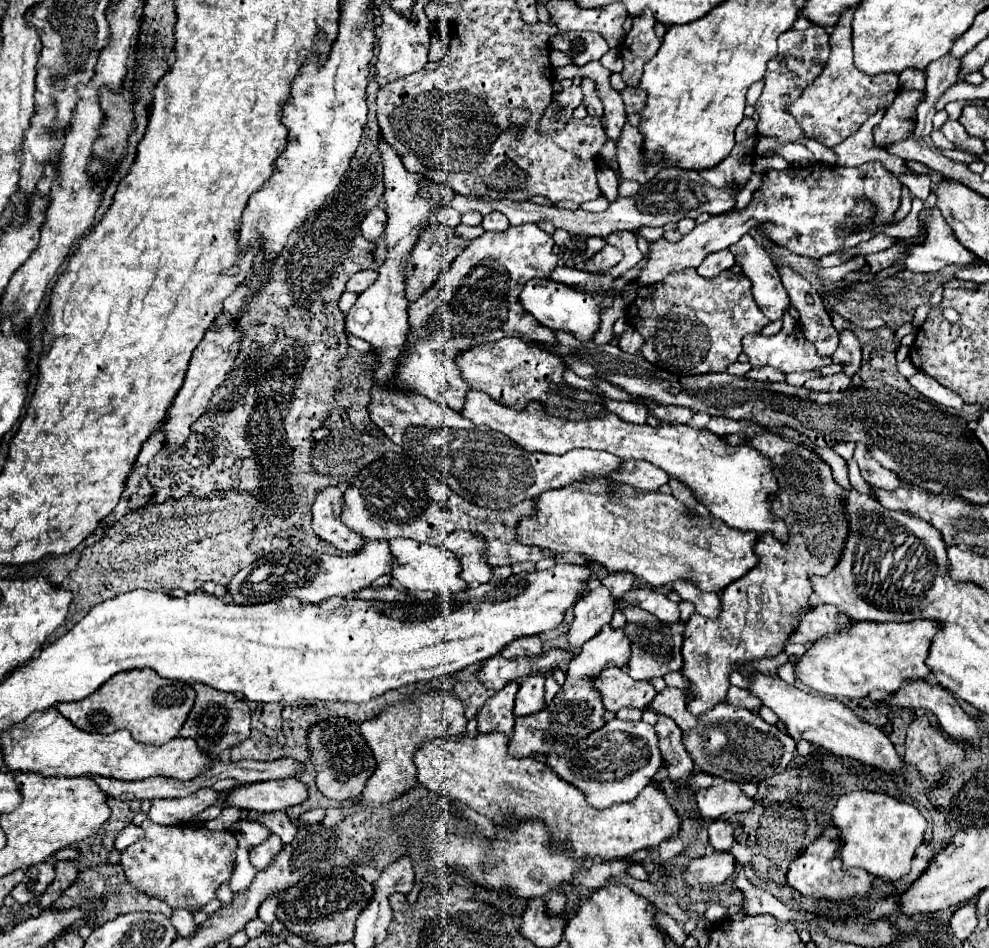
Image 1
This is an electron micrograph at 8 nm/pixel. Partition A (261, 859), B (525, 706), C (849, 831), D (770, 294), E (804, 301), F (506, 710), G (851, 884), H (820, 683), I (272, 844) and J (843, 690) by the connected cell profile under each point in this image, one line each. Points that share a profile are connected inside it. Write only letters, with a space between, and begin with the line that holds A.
A I
B
C
D
E
F
G
H J

